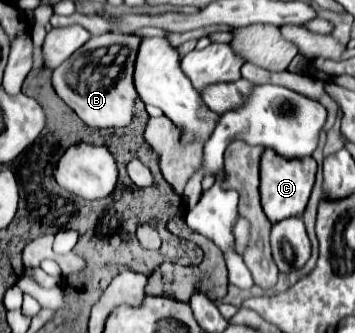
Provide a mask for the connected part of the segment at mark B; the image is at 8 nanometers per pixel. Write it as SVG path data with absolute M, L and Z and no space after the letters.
M107 32L93 36L67 62L53 72L53 86L59 98L93 128L123 128L133 122L133 108L139 94L133 84L135 60L141 46L139 36Z

